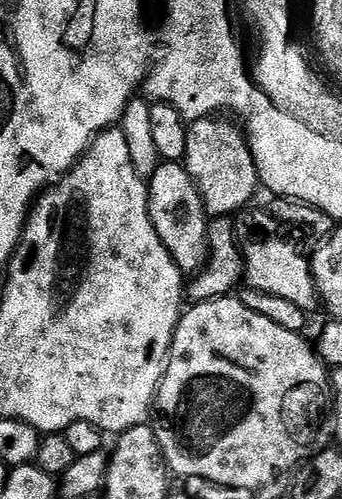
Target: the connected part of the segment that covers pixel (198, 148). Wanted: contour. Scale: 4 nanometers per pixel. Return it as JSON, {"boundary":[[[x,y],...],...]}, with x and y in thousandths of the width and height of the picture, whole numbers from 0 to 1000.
{"boundary":[[[605,232],[596,240],[567,242],[550,255],[541,335],[594,401],[594,419],[617,437],[684,435],[708,427],[731,411],[722,407],[743,397],[746,383],[760,383],[763,377],[757,343],[722,289],[713,259],[675,236]]]}

